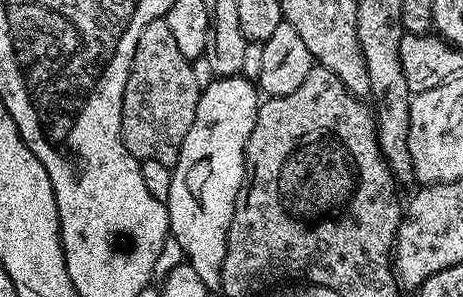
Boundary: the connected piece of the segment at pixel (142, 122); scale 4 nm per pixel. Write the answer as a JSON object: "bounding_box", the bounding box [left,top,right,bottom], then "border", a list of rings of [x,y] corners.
{"bounding_box":[120,18,200,166],"border":[[[163,18],[152,20],[146,26],[146,30],[142,30],[142,38],[138,38],[130,78],[124,91],[120,136],[124,139],[126,150],[130,150],[130,154],[134,154],[134,158],[138,161],[153,160],[175,166],[180,157],[182,142],[186,138],[186,130],[190,130],[190,122],[194,122],[200,90],[198,78],[194,78],[192,61],[182,58],[178,45],[170,35],[170,26],[166,26]]]}

